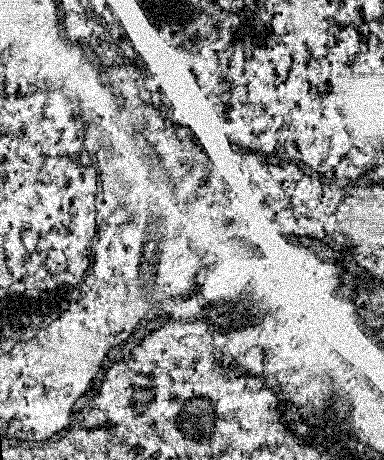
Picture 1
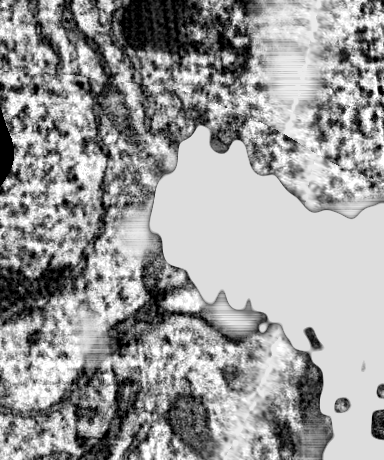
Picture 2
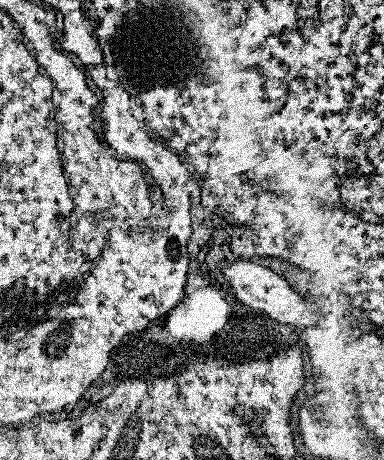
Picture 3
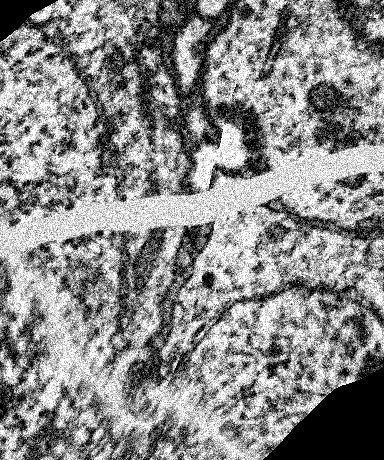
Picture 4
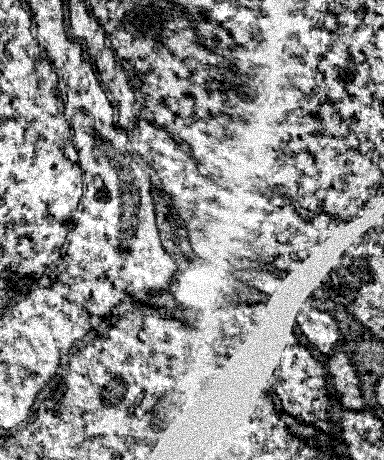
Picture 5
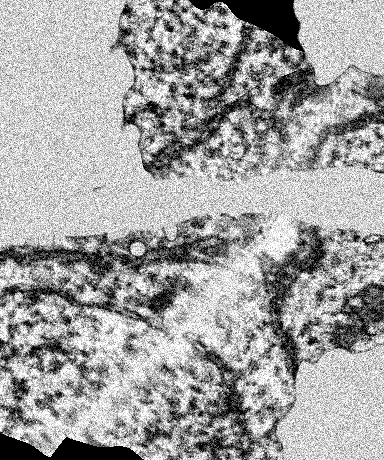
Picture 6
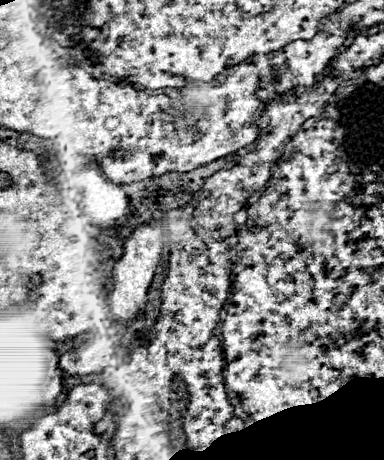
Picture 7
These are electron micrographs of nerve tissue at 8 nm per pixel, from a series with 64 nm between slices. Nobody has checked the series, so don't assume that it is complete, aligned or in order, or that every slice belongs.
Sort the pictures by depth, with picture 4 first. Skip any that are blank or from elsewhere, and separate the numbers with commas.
4, 6, 5, 1, 2, 7, 3

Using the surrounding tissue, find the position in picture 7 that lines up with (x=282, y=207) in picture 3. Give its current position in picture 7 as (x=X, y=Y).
(x=224, y=249)

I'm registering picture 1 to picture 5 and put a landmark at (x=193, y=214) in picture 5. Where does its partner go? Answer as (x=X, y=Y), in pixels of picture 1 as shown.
(x=197, y=196)

